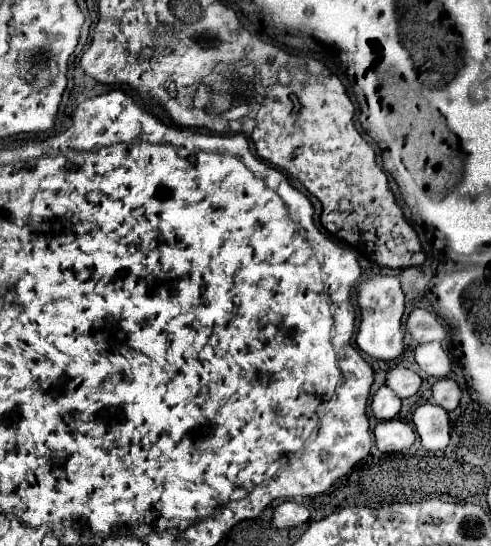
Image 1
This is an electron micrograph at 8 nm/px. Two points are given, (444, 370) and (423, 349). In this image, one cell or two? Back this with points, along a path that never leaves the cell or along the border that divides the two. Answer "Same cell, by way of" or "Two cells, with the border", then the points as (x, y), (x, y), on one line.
Same cell, by way of (434, 360)

